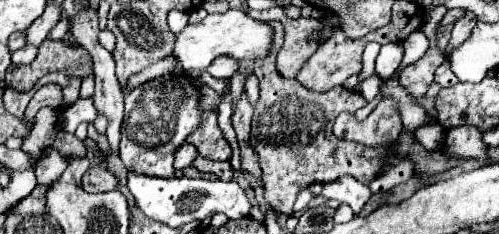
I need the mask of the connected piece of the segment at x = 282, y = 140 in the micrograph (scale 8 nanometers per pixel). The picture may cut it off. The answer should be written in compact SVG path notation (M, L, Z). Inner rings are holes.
M270 22L274 28L274 44L270 54L262 64L254 64L254 74L260 80L260 100L252 118L252 144L258 150L262 178L264 178L264 198L282 214L292 214L292 204L304 186L314 182L336 180L350 174L362 182L370 182L386 162L384 148L368 148L358 142L340 140L332 132L332 124L340 112L356 112L366 106L366 100L342 86L328 92L312 92L300 82L290 78L280 78L276 70L276 55L284 42L284 26L280 22Z

